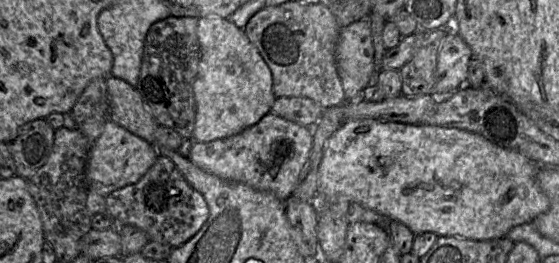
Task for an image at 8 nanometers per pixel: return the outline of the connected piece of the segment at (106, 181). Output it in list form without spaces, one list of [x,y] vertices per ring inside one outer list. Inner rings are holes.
[[[109,119],[91,146],[86,167],[88,190],[107,197],[115,190],[134,184],[154,165],[158,156],[154,145]]]

